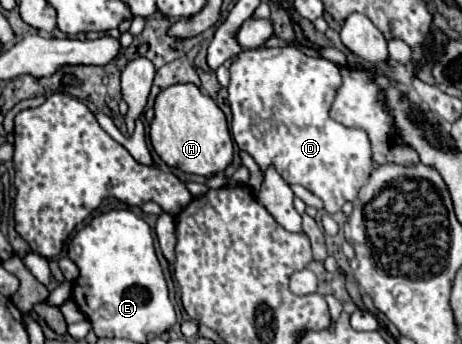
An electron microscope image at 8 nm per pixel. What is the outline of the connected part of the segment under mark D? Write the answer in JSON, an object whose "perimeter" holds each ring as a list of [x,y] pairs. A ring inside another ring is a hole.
{"perimeter":[[[296,46],[260,48],[238,54],[230,66],[228,106],[232,110],[232,138],[240,150],[246,150],[260,170],[270,164],[288,184],[300,184],[316,194],[324,202],[328,214],[340,212],[344,202],[352,202],[358,190],[370,178],[374,168],[372,148],[364,130],[352,130],[330,120],[330,106],[336,98],[336,90],[342,86],[340,68],[326,58],[312,58],[300,52]]]}

